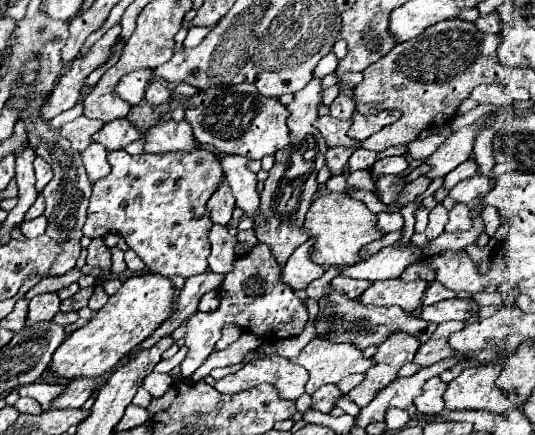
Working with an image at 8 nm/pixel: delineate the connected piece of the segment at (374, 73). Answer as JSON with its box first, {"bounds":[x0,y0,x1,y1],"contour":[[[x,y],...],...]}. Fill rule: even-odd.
{"bounds":[355,19,513,151],"contour":[[[447,19],[433,29],[425,29],[421,37],[395,45],[385,57],[363,71],[363,81],[355,87],[359,111],[369,113],[373,107],[399,109],[401,119],[383,128],[365,141],[365,149],[383,151],[415,139],[421,129],[449,123],[455,107],[481,83],[507,83],[513,75],[511,67],[497,61],[499,35],[481,33],[475,23],[463,19]]]}

